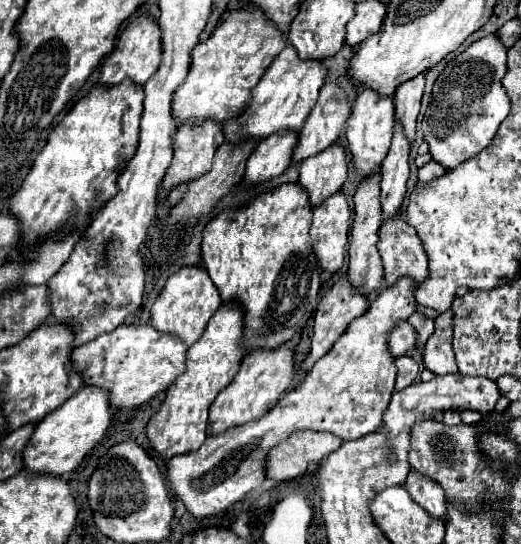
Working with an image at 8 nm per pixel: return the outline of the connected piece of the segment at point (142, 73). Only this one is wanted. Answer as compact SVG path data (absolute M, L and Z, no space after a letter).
M140 16L140 18L130 20L130 24L122 32L116 48L104 58L98 84L110 88L110 86L120 84L122 80L132 80L134 84L144 86L146 80L158 70L158 64L160 64L160 28L158 28L158 22L154 22L146 16Z

